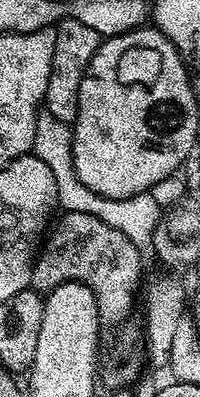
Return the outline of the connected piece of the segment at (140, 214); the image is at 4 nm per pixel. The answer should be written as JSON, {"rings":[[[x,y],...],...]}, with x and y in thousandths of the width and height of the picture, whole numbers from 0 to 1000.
{"rings":[[[200,290],[175,300],[175,338],[155,363],[165,393],[205,411],[225,411],[225,421],[245,421],[245,431],[265,436],[265,461],[285,466],[290,524],[345,537],[420,537],[480,547],[505,562],[525,562],[595,582],[605,592],[625,592],[670,617],[750,620],[765,582],[805,544],[805,524],[795,526],[790,511],[755,499],[760,489],[725,484],[690,486],[680,496],[645,501],[545,501],[425,474],[385,451],[355,408],[360,332],[360,317],[340,307],[270,305],[230,290]]]}

